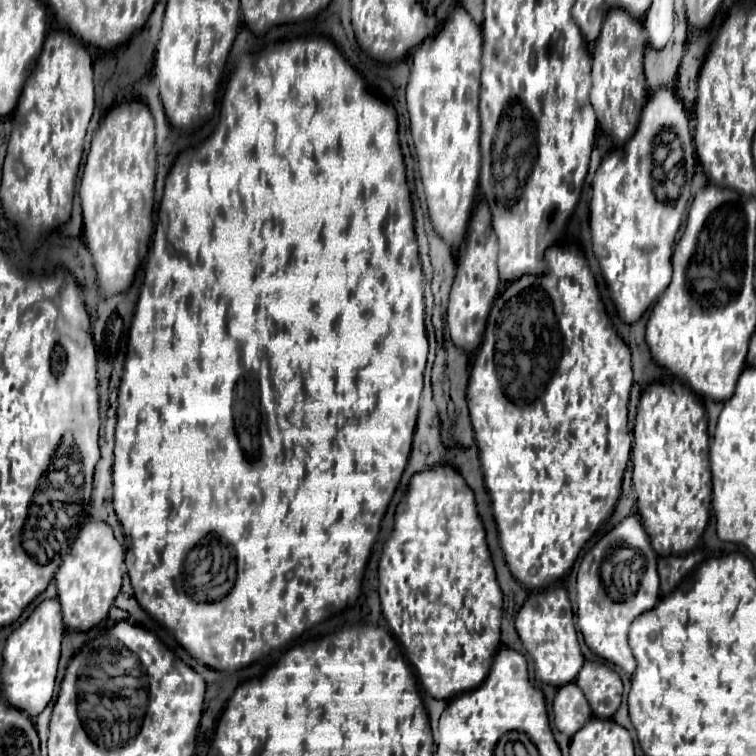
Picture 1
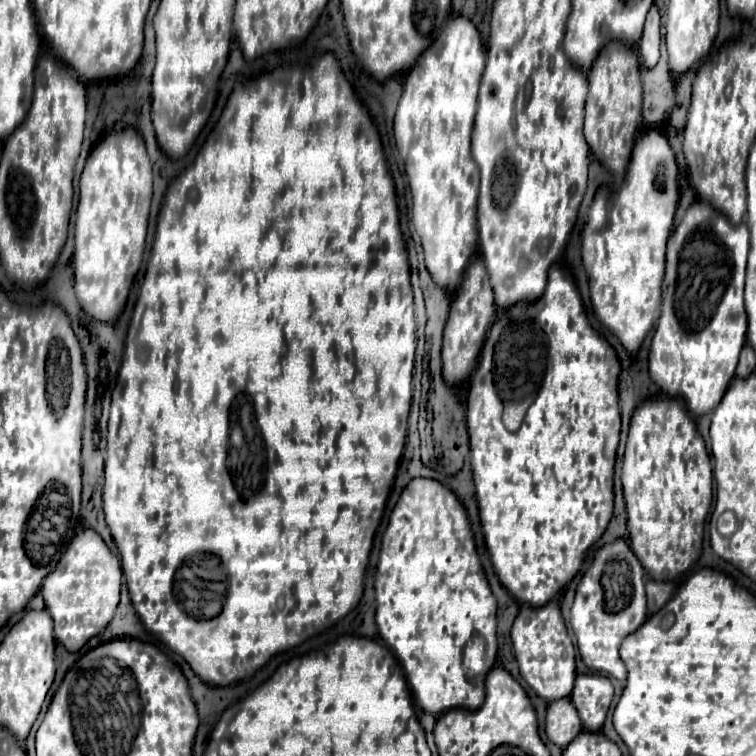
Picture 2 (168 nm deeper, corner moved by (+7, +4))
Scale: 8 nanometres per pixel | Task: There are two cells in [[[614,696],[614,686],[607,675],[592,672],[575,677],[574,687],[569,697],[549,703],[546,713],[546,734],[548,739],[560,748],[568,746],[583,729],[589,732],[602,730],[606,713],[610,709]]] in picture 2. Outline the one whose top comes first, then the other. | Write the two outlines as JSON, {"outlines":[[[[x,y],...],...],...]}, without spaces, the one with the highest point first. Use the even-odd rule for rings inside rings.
{"outlines":[[[[597,672],[576,675],[569,698],[578,711],[584,730],[602,730],[613,696],[614,686],[607,675]]],[[[569,697],[549,703],[545,722],[548,739],[562,749],[583,730],[578,711]]]]}

